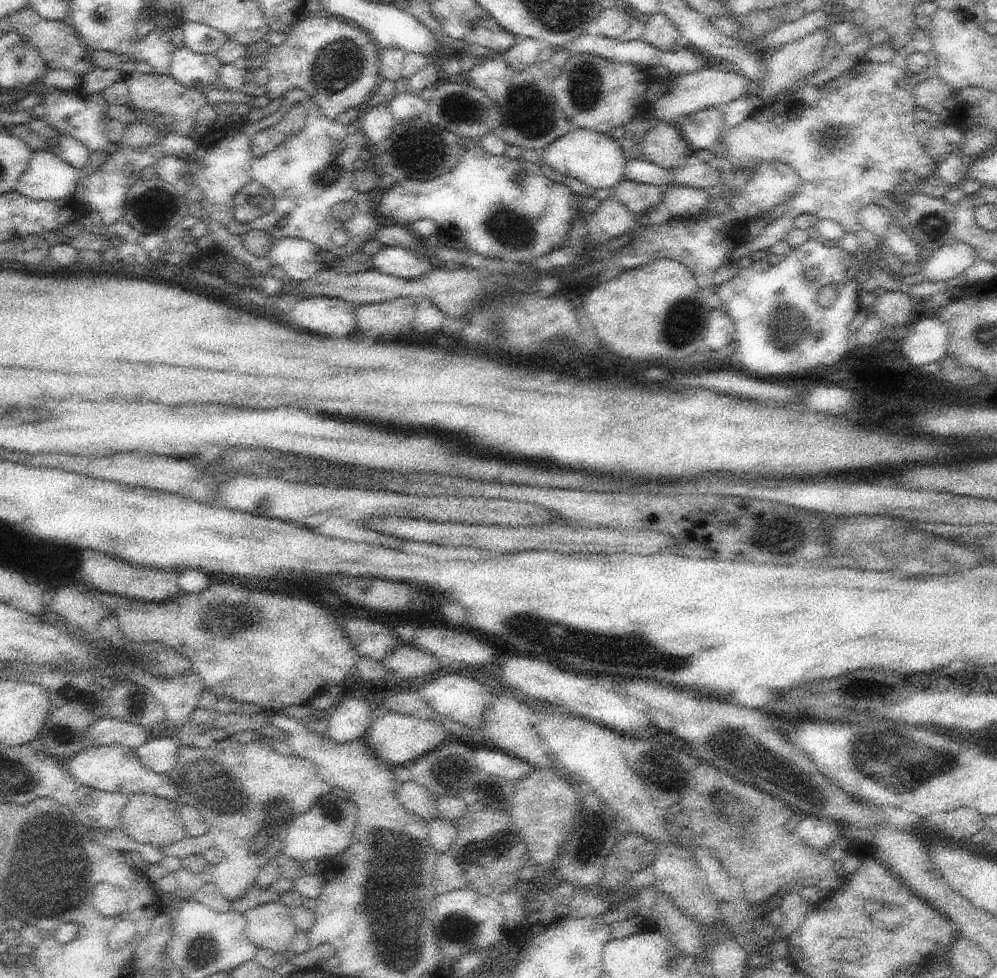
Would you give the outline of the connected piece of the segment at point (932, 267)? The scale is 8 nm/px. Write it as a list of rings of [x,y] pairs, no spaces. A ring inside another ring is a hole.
[[[957,240],[955,244],[945,244],[933,254],[925,254],[923,272],[929,282],[949,282],[957,274],[965,272],[979,260],[975,248]]]

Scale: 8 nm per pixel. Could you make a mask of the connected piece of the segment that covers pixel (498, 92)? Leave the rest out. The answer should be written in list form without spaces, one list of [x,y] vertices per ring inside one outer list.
[[[489,52],[481,60],[475,60],[475,66],[465,72],[465,78],[469,78],[469,84],[483,90],[495,104],[497,110],[503,116],[503,126],[497,128],[497,134],[505,140],[507,146],[519,146],[523,152],[535,150],[537,158],[545,154],[547,146],[573,130],[571,120],[563,114],[563,110],[557,106],[557,100],[553,96],[553,80],[561,74],[559,66],[553,66],[551,62],[535,62],[527,70],[513,70],[503,54]]]

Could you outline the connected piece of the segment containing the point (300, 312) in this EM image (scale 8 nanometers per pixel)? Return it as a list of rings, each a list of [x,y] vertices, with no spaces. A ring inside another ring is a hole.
[[[303,298],[287,316],[295,328],[327,334],[331,338],[347,336],[357,328],[355,306],[337,298]]]

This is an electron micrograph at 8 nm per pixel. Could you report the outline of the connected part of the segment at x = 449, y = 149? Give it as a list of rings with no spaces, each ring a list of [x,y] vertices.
[[[423,114],[415,120],[397,122],[393,132],[385,140],[385,144],[387,144],[389,156],[395,160],[395,166],[403,170],[403,176],[407,176],[411,180],[421,180],[421,182],[429,182],[445,172],[453,170],[465,152],[465,142],[457,134],[439,128],[437,124],[431,124],[427,114]]]

